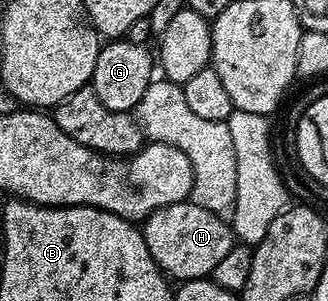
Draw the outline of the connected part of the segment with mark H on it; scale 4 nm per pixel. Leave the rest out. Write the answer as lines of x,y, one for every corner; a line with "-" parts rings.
190,199
150,213
142,222
141,232
152,259
168,278
176,277
179,283
210,278
213,267
217,267
237,243
230,224
220,214
205,211
205,207

